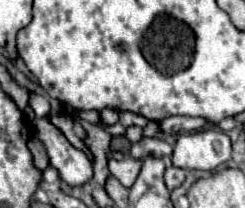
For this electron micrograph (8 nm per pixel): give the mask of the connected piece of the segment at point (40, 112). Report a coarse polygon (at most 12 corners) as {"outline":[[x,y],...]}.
{"outline":[[30,91],[28,105],[36,117],[44,117],[50,111],[48,101]]}

